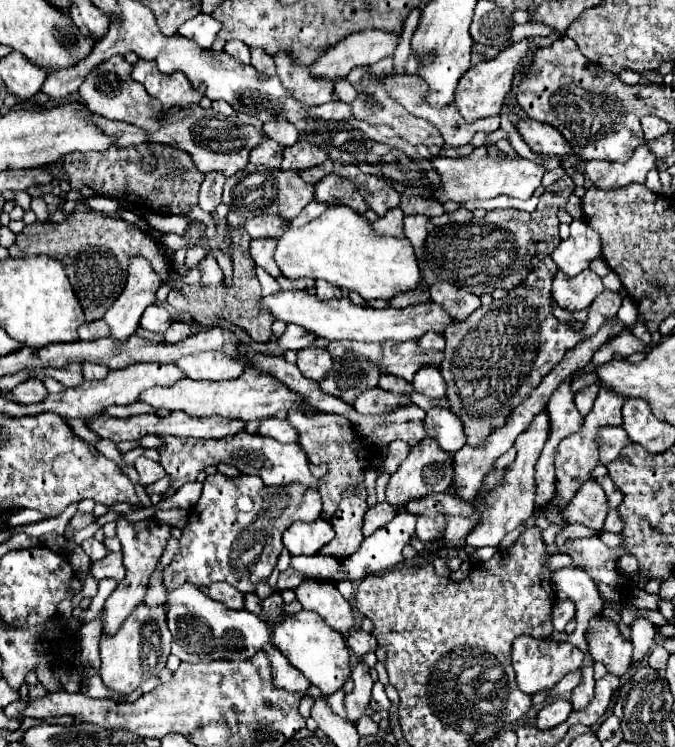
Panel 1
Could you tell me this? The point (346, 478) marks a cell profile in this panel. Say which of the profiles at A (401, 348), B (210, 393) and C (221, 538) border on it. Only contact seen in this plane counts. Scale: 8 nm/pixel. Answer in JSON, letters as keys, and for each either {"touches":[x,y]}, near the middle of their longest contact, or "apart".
{"A":"apart","B":{"touches":[295,408]},"C":{"touches":[321,501]}}

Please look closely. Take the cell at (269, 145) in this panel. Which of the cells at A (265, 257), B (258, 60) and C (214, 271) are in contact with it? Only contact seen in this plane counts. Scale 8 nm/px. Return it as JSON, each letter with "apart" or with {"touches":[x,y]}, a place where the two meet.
{"A":"apart","B":"apart","C":"apart"}

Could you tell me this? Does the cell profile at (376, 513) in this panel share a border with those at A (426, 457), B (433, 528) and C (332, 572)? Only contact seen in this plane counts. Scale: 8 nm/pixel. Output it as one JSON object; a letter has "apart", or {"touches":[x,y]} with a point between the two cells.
{"A":{"touches":[391,505]},"B":"apart","C":{"touches":[382,525]}}

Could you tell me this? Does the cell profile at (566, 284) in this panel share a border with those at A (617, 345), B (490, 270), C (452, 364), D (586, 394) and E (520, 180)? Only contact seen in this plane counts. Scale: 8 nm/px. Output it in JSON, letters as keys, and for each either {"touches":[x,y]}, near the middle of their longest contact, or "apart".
{"A":"apart","B":"apart","C":{"touches":[551,286]},"D":"apart","E":"apart"}

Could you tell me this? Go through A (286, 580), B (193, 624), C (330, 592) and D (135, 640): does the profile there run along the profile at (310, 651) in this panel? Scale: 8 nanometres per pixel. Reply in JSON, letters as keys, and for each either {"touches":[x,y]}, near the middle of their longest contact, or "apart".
{"A":"apart","B":{"touches":[286,657]},"C":{"touches":[323,621]},"D":"apart"}

